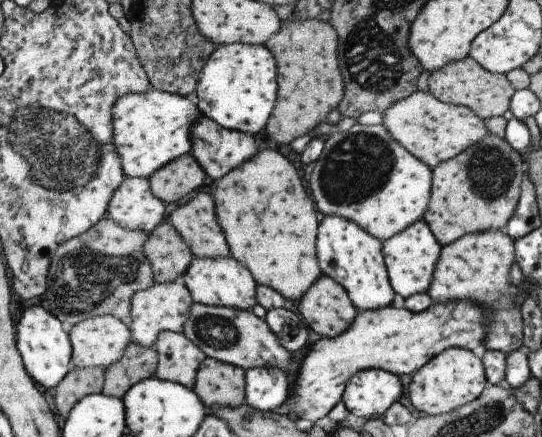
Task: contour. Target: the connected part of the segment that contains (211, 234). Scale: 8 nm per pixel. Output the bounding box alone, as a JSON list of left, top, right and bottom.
[164,190,228,258]

